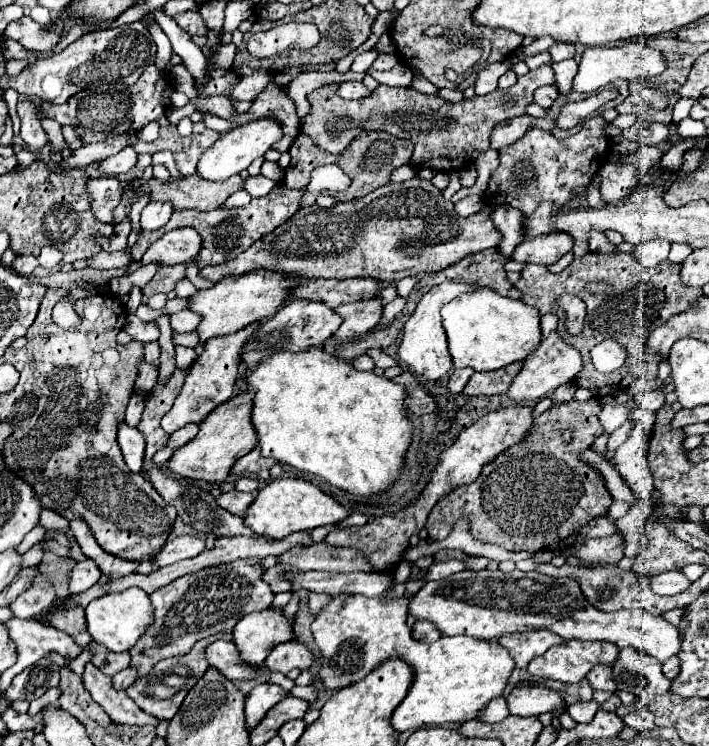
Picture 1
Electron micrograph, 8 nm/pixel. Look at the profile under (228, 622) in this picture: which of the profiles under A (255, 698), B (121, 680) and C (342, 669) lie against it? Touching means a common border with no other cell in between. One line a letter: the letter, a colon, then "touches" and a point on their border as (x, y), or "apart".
A: apart
B: touches (136, 668)
C: apart

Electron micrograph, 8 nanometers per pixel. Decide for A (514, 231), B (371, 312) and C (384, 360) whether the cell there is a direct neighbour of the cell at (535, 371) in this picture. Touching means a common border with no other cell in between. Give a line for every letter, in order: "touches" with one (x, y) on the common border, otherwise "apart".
A: apart
B: apart
C: apart

